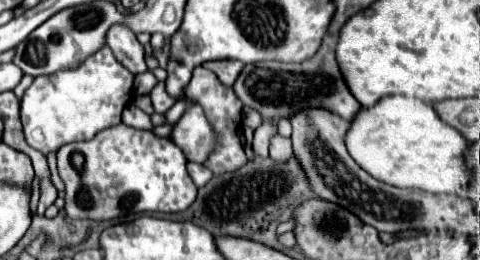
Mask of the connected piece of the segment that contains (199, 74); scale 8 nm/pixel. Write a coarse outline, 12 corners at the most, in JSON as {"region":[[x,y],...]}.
{"region":[[195,66],[185,96],[203,106],[217,144],[203,166],[217,176],[247,162],[233,88]]}

